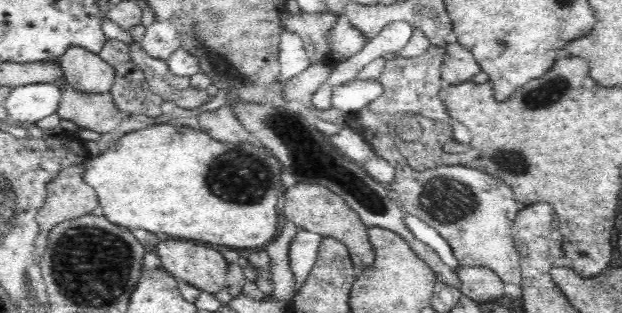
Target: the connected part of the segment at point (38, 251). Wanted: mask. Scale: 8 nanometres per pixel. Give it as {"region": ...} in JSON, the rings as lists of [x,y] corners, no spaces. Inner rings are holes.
{"region":[[[86,159],[82,160],[80,164],[72,164],[68,166],[68,168],[62,169],[46,184],[46,200],[44,200],[42,208],[38,210],[38,214],[36,214],[39,232],[34,242],[34,248],[32,248],[32,262],[38,262],[43,256],[50,231],[58,222],[62,222],[62,220],[72,220],[72,218],[78,218],[78,216],[82,216],[82,214],[88,212],[103,214],[103,208],[95,188],[86,184],[84,180],[84,171],[87,165],[85,162]]]}

